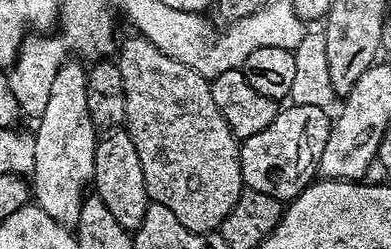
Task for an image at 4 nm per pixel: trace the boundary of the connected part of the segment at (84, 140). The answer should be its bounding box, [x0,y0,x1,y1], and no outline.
[31,61,99,228]

